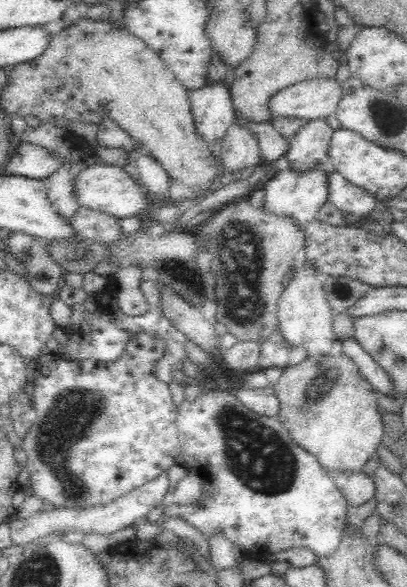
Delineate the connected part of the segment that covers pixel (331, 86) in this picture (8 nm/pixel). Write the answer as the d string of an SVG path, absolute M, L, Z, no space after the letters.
M310 79L279 90L268 100L273 118L325 119L336 113L343 93L336 79Z

